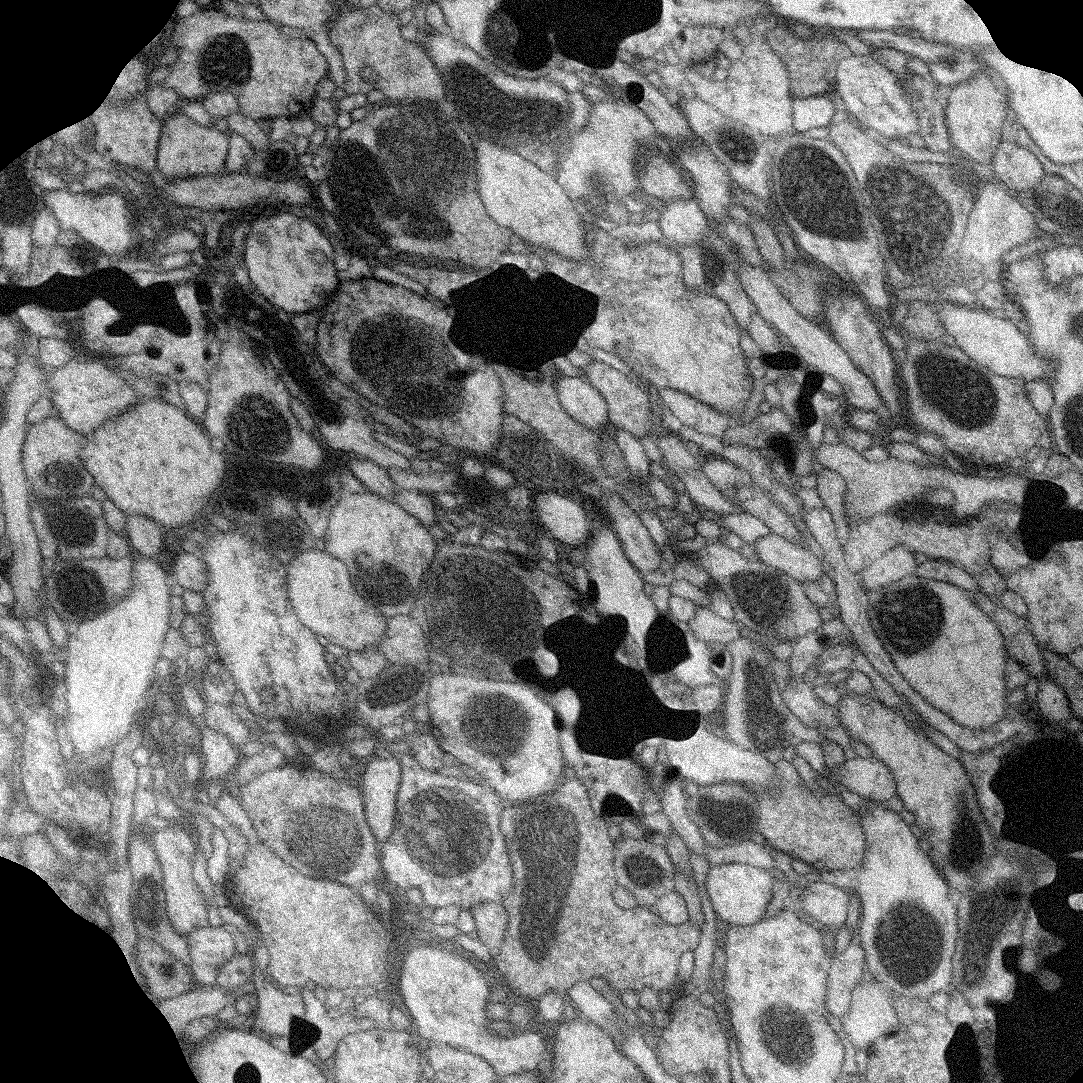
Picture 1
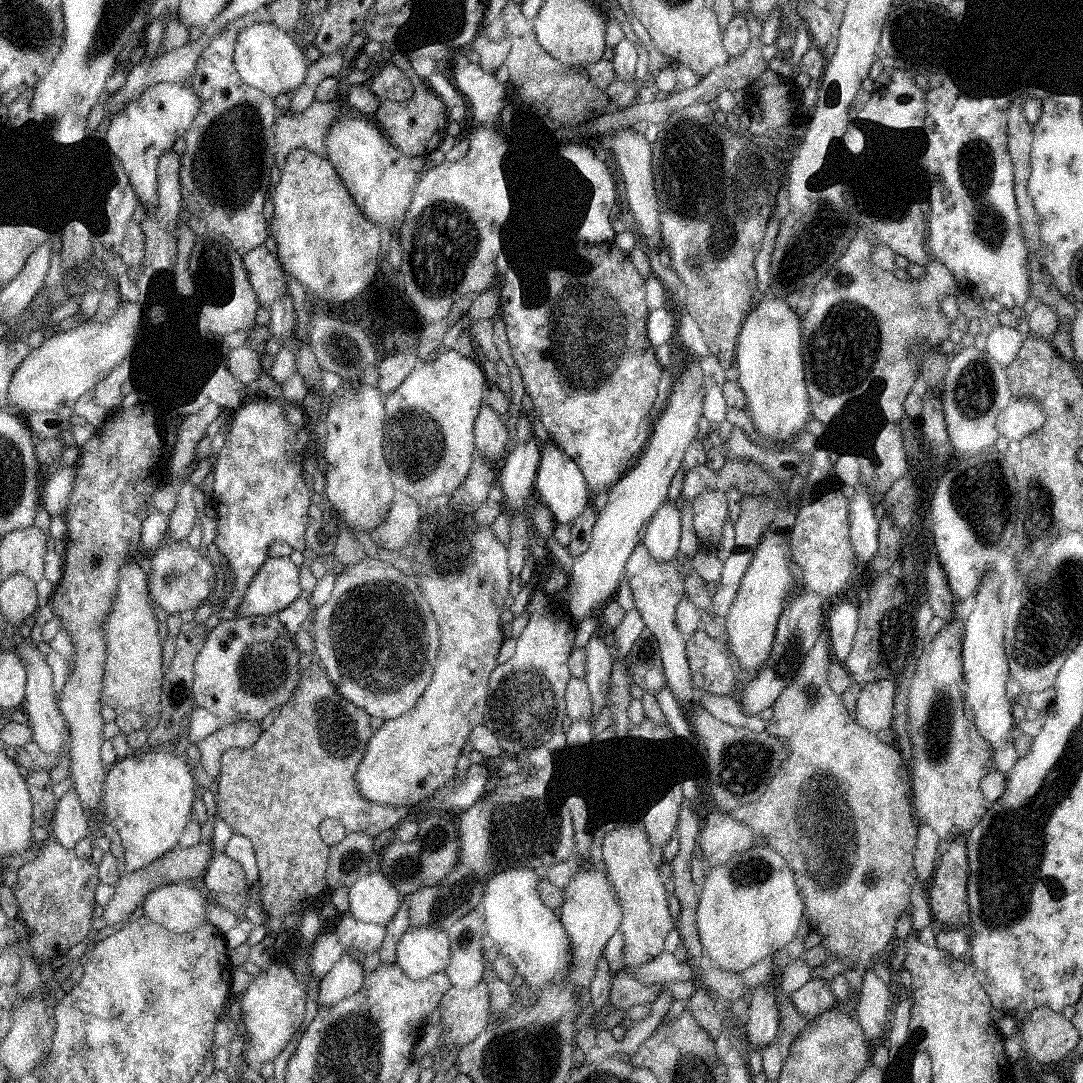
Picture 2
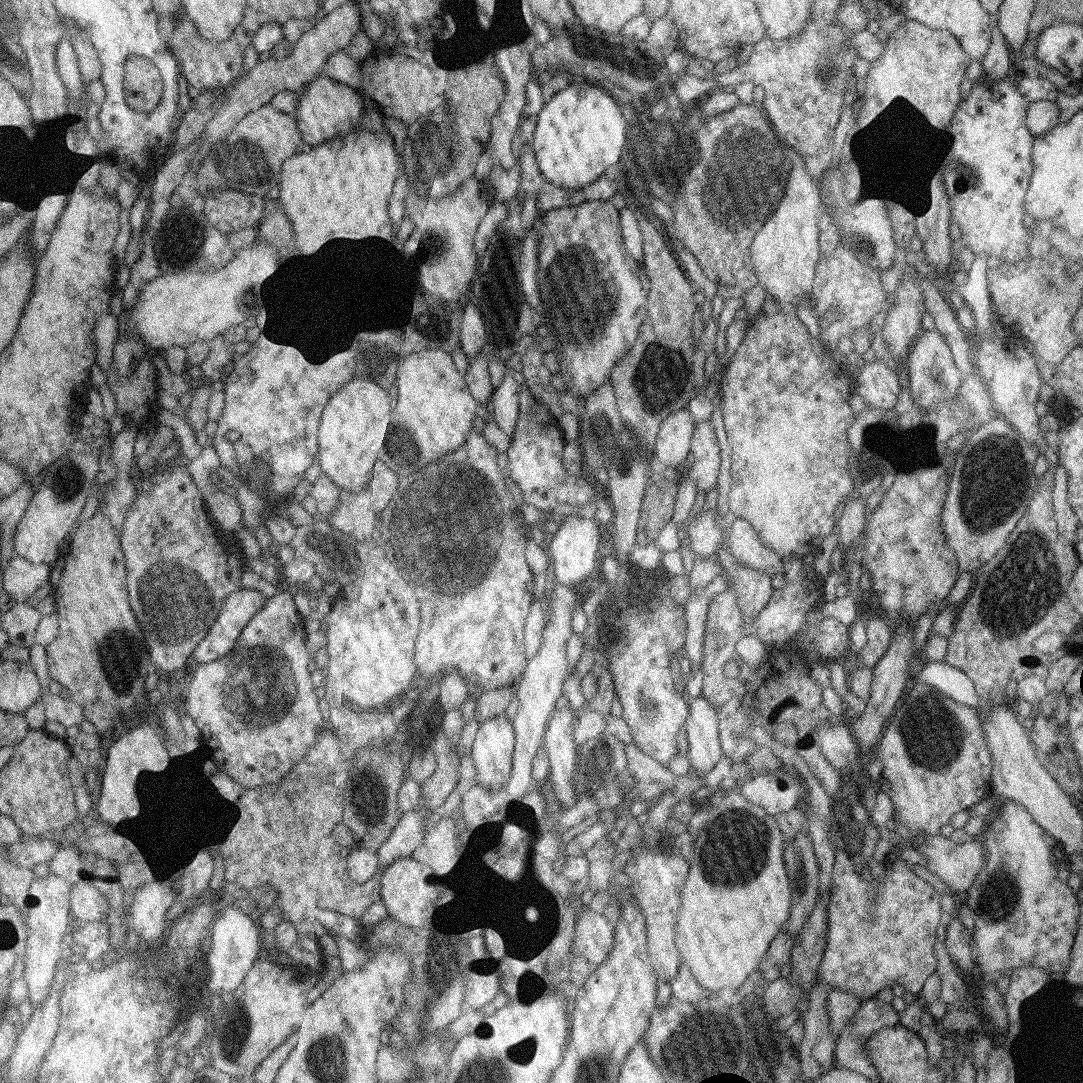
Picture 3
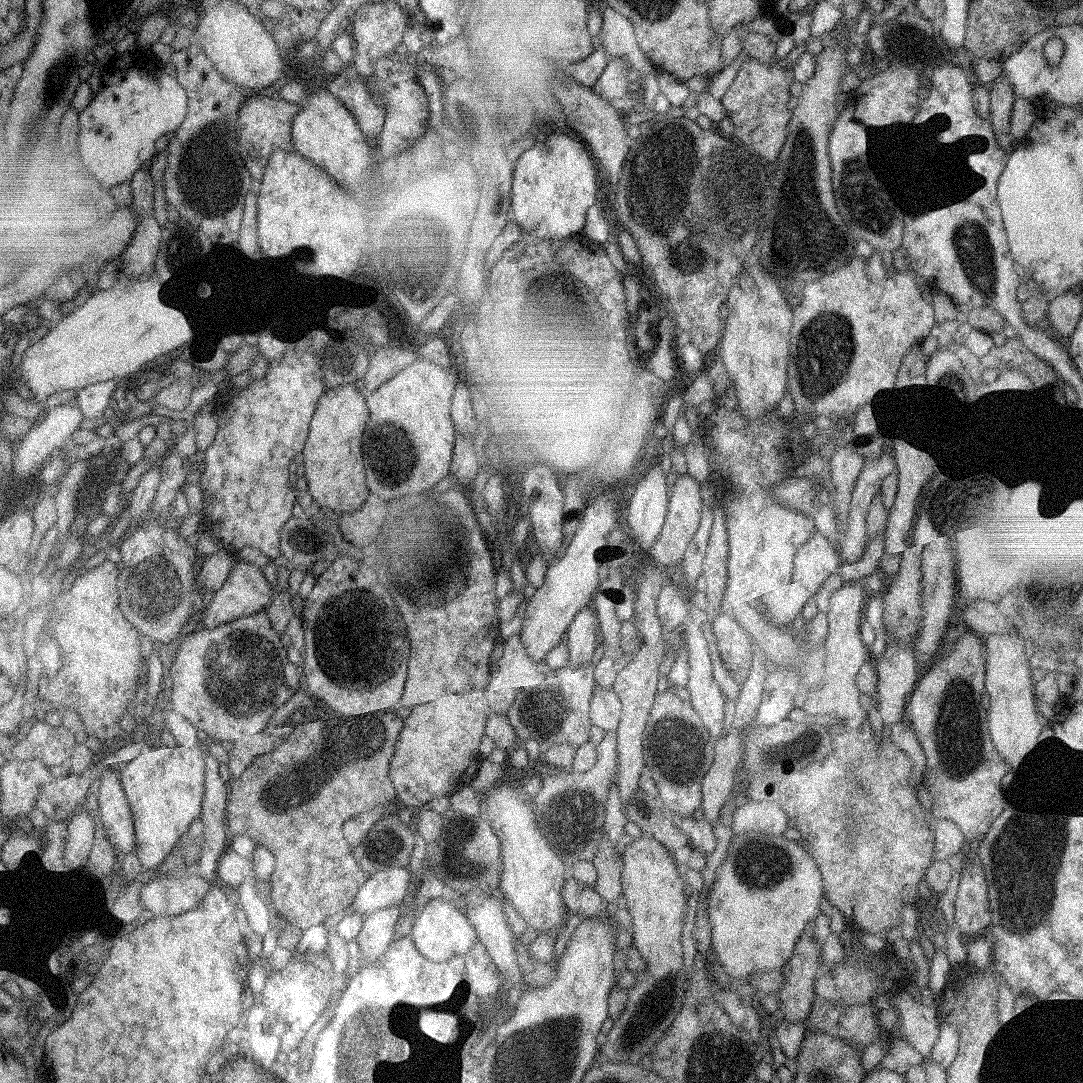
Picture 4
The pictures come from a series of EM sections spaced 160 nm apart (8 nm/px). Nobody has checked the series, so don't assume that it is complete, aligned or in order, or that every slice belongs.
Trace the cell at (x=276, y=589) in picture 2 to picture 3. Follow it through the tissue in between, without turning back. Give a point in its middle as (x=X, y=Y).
(x=243, y=605)

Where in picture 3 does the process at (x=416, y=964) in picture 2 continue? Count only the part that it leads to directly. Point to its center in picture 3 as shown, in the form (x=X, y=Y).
(x=410, y=890)

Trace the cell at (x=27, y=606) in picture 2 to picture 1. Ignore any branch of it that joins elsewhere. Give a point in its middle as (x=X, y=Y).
(x=211, y=947)

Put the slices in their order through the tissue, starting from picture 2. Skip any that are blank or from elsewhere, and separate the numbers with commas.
2, 4, 1, 3

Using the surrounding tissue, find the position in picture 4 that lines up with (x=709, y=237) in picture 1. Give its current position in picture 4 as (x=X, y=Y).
(x=859, y=463)

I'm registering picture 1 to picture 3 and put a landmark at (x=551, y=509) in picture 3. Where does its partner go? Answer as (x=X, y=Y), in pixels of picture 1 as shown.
(x=535, y=525)

